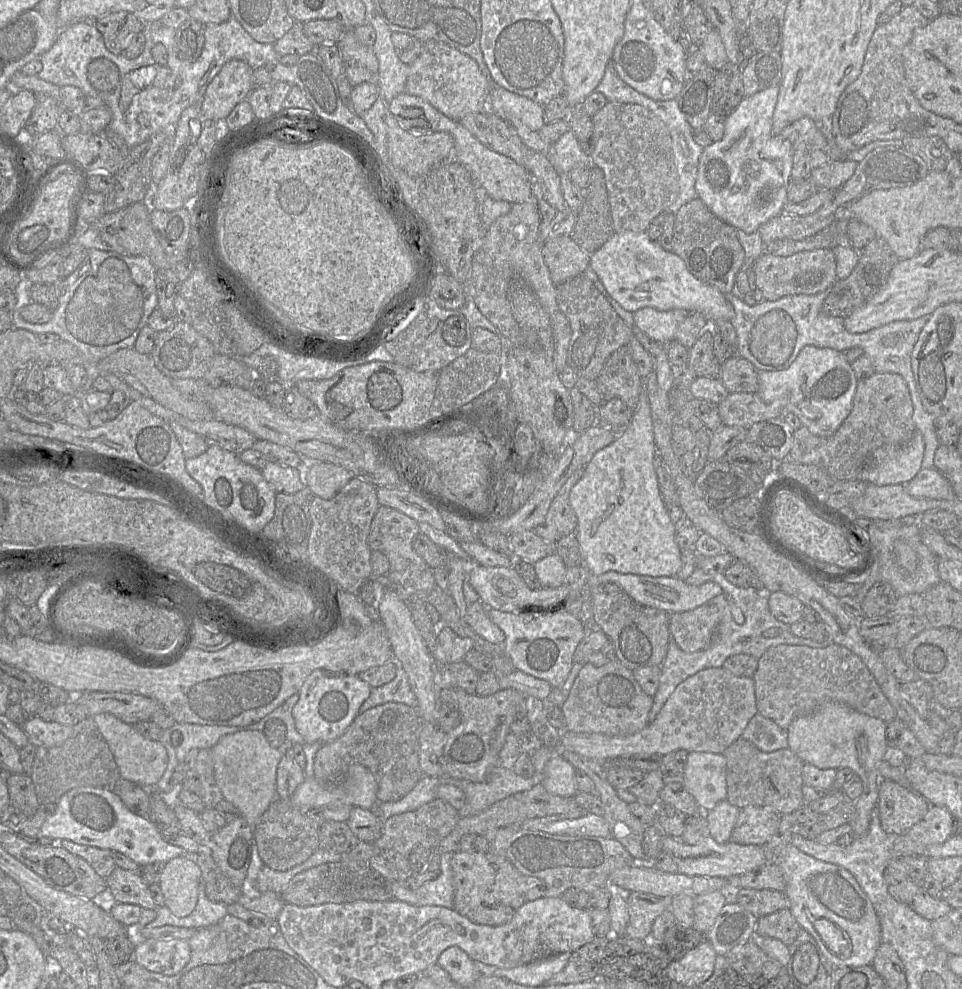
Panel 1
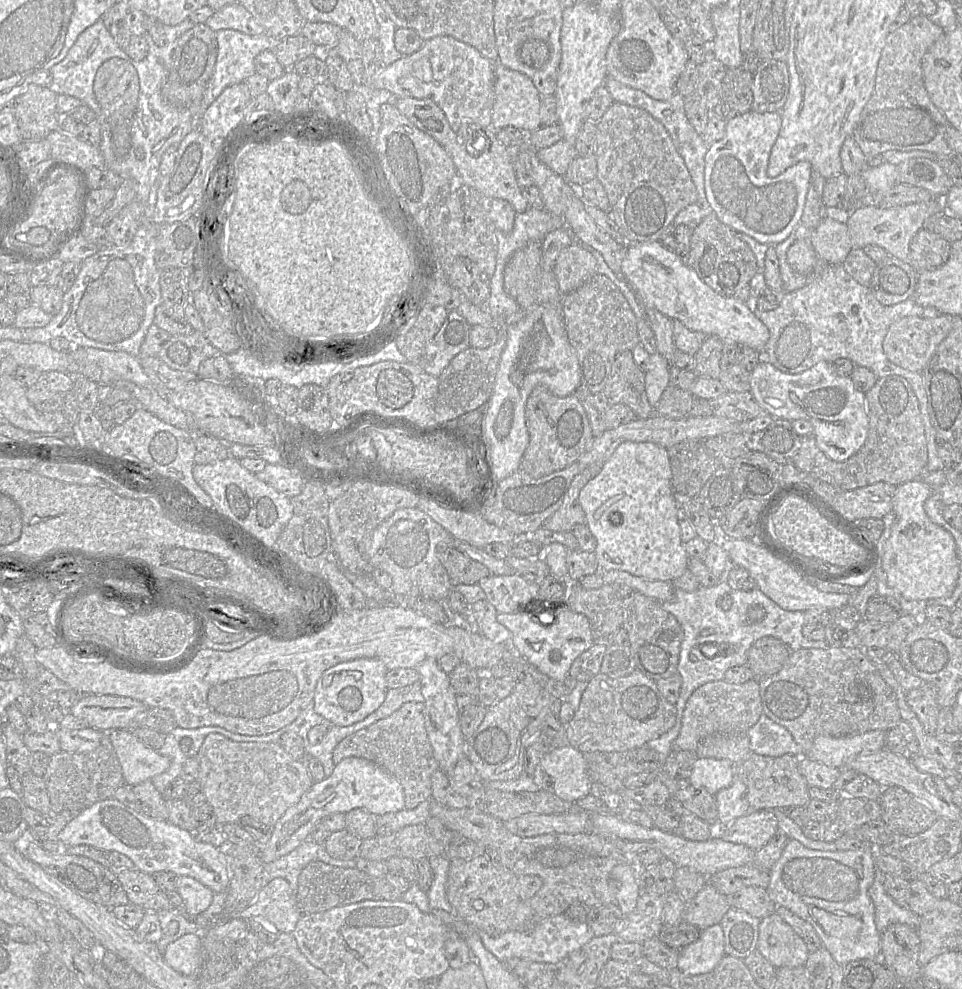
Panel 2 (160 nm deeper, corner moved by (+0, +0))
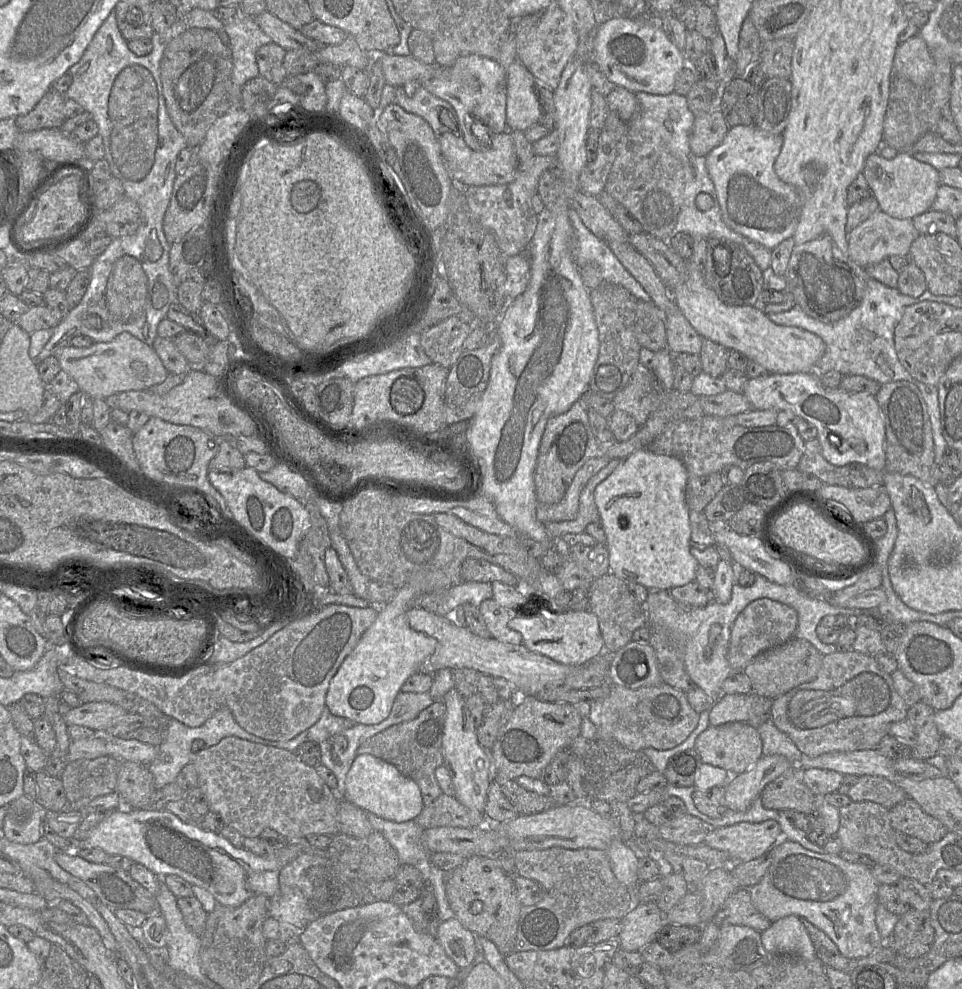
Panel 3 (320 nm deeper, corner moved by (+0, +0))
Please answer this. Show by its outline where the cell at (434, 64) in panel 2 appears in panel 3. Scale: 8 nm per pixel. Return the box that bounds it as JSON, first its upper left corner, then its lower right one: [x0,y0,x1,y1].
[419,54,508,151]

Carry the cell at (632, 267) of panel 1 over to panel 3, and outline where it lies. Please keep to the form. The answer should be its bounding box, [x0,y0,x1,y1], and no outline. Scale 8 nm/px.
[669,267,826,373]

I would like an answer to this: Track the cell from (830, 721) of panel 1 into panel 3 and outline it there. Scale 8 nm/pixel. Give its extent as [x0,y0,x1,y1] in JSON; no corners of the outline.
[749,839,885,958]

